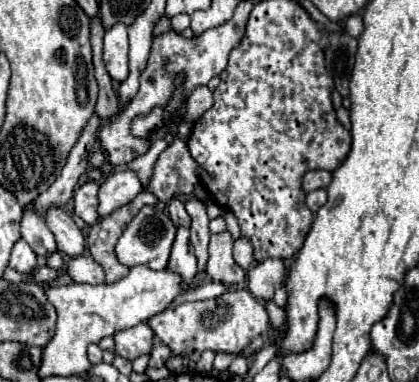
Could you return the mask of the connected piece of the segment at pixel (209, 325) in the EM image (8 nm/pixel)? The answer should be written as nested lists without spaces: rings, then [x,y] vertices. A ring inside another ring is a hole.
[[[234,289],[216,299],[182,303],[176,309],[166,309],[154,315],[148,325],[154,335],[172,349],[174,355],[192,355],[192,351],[206,349],[238,355],[254,337],[268,331],[270,321],[264,305],[248,289]]]

